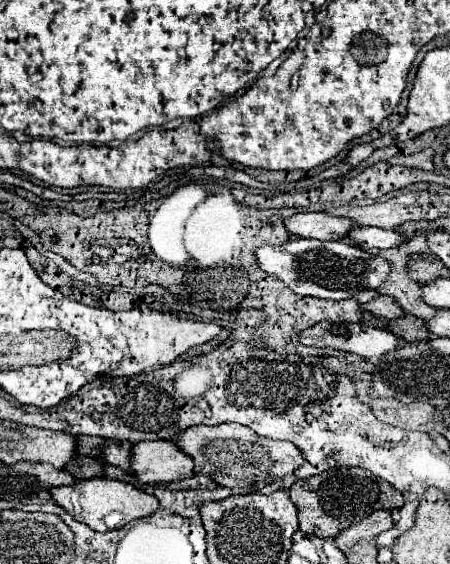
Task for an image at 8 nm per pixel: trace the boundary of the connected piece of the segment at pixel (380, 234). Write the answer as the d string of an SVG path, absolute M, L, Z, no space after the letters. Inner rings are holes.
M355 227L349 233L349 237L363 249L389 249L399 247L407 241L407 237L395 229L377 229L377 227Z

